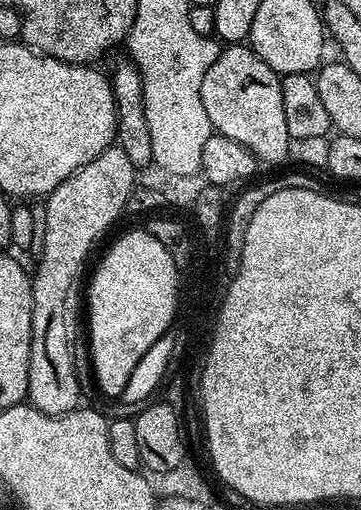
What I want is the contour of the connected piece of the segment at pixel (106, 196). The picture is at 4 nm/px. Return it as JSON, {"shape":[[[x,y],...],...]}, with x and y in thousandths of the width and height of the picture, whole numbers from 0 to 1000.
{"shape":[[[327,286],[294,290],[258,318],[224,325],[169,365],[158,365],[125,388],[125,482],[122,496],[102,504],[108,527],[91,533],[86,582],[91,584],[91,647],[86,649],[86,692],[80,694],[80,757],[75,784],[86,798],[139,816],[177,816],[222,798],[219,753],[208,747],[208,706],[197,700],[197,643],[186,637],[186,586],[197,580],[197,563],[252,494],[252,484],[307,447],[327,424],[343,422],[349,390],[377,369],[380,331],[357,318],[346,294]]]}

